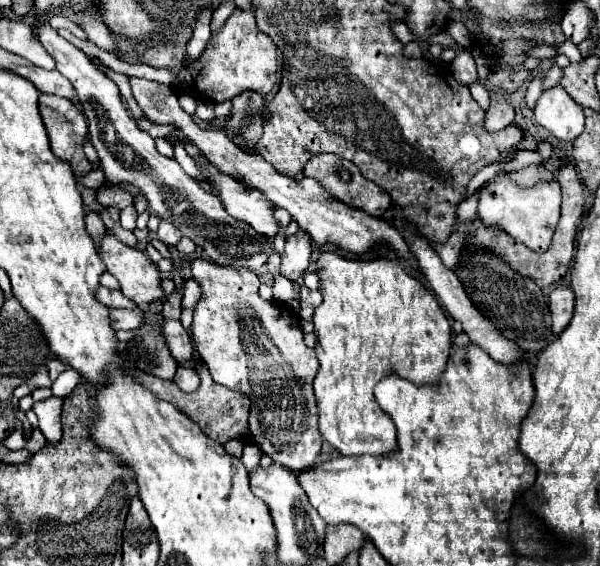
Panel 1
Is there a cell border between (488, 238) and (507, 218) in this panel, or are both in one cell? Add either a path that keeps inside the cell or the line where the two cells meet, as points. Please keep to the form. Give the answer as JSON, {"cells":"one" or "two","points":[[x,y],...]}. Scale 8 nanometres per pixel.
{"cells":"two","points":[[478,192],[477,220],[486,227],[505,231],[517,242],[522,242],[532,250]]}

